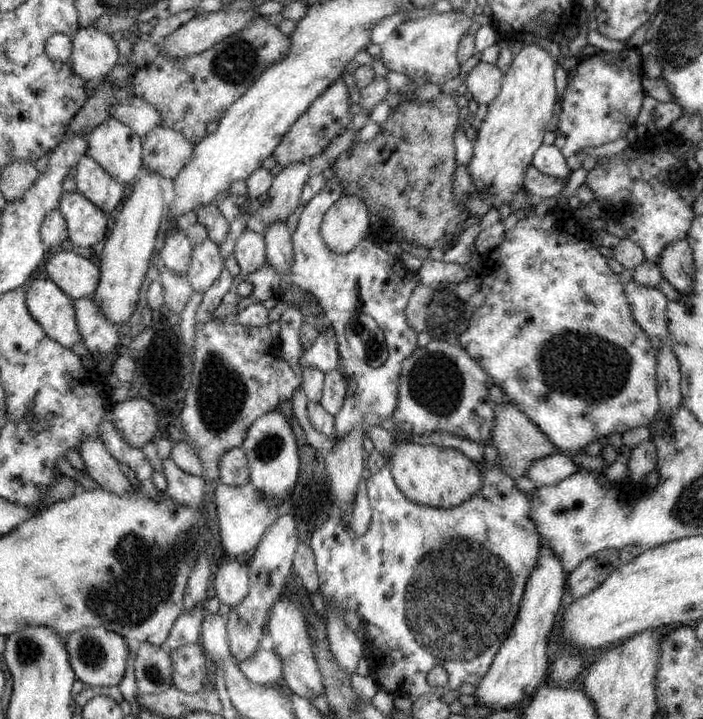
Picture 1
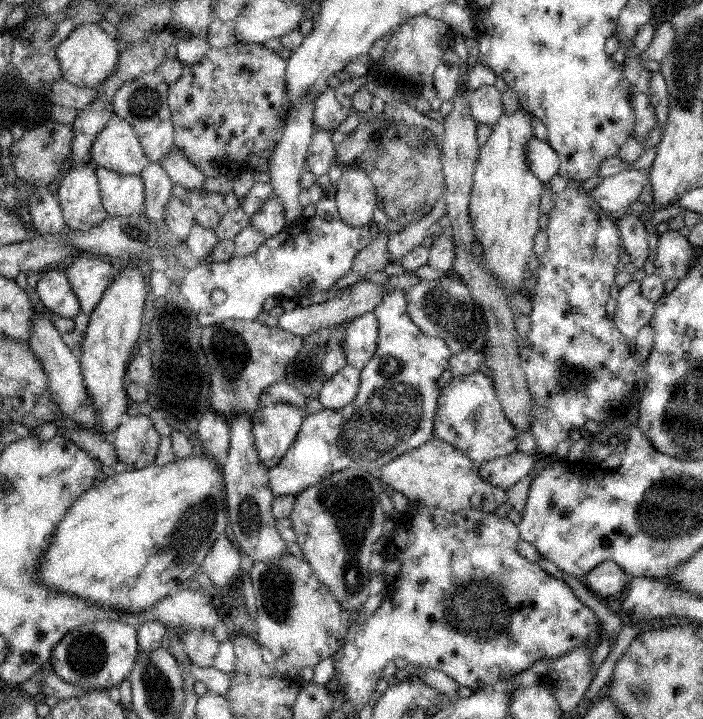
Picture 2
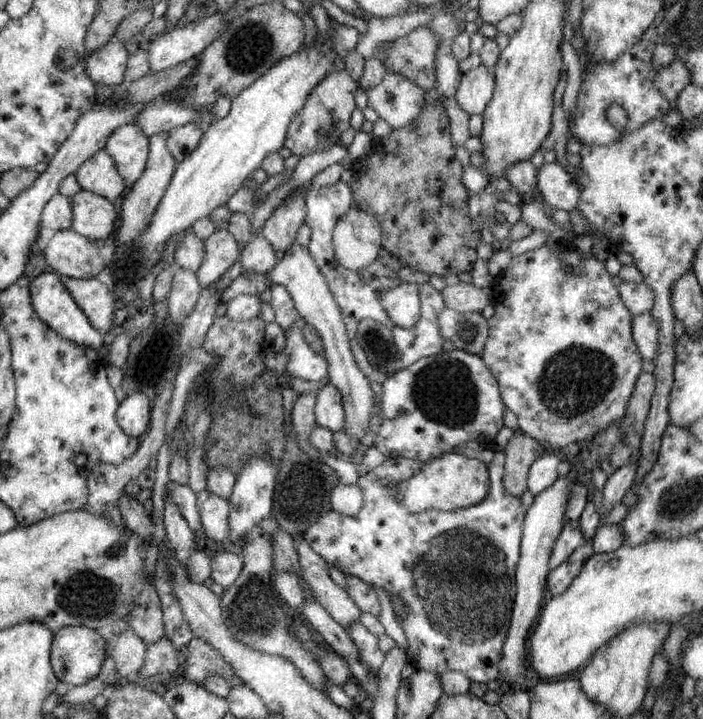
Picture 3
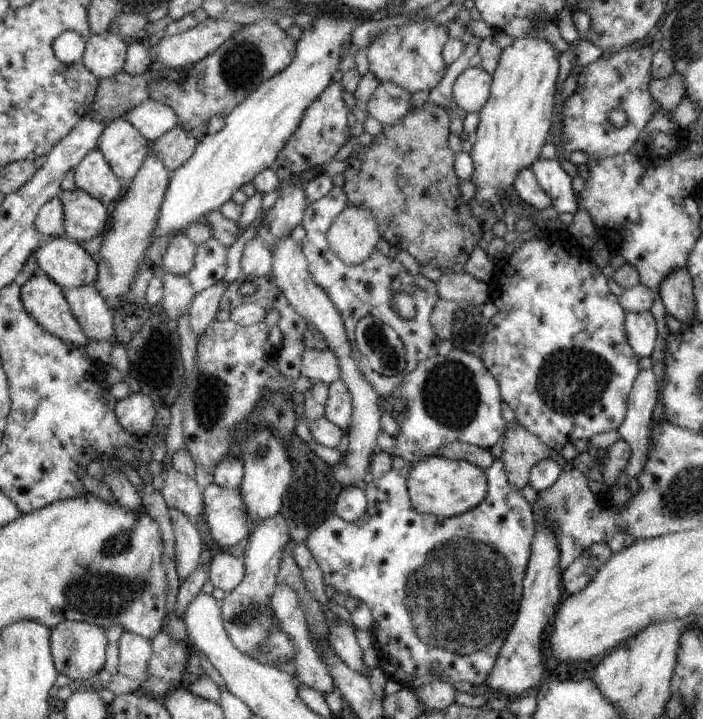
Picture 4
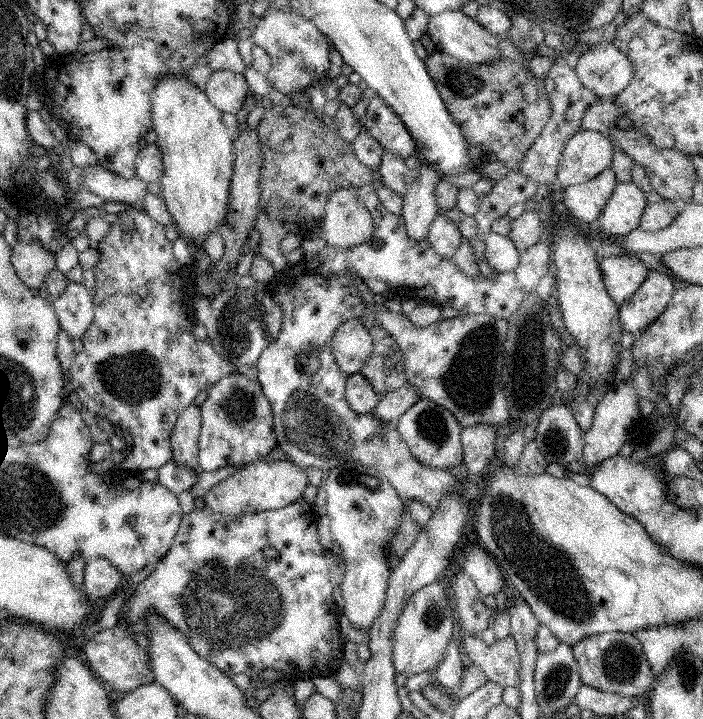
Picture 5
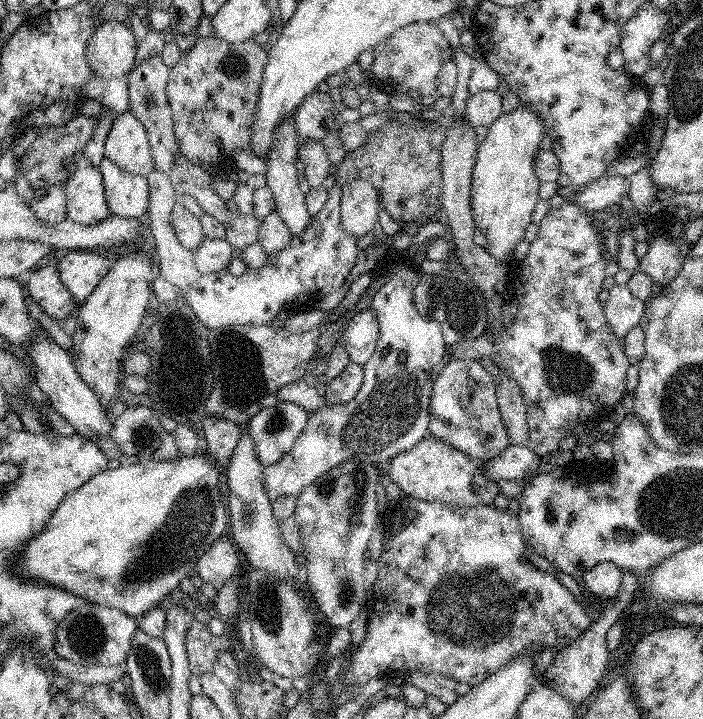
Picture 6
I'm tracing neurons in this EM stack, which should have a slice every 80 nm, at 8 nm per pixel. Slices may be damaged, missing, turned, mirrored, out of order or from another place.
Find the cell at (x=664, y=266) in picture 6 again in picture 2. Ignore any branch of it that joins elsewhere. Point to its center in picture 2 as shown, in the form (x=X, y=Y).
(x=673, y=251)

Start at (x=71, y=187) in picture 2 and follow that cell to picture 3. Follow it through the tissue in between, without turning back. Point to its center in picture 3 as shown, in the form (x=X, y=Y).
(x=95, y=216)

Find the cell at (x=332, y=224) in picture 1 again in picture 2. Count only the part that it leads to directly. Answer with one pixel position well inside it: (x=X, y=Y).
(x=358, y=198)

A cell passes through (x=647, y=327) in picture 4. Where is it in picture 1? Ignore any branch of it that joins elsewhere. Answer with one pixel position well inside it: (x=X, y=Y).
(x=647, y=304)

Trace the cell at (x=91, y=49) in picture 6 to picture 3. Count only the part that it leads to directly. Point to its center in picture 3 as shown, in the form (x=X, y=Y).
(x=108, y=65)

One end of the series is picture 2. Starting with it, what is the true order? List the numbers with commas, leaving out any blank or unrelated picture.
2, 6, 5, 1, 4, 3

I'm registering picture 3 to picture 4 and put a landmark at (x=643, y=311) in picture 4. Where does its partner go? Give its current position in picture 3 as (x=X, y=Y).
(x=647, y=307)

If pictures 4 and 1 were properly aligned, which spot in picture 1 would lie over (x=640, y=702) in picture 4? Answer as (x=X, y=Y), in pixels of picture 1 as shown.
(x=631, y=701)

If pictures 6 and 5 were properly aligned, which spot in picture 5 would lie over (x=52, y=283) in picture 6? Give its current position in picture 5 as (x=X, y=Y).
(x=645, y=289)

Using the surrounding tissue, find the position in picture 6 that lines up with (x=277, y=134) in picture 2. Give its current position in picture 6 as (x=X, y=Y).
(x=269, y=135)

